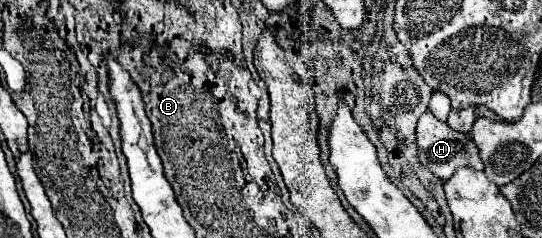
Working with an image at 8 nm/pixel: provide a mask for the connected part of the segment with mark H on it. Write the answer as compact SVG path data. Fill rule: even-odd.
M427 111L427 113L423 113L419 117L419 123L417 123L417 145L419 145L419 161L431 173L435 173L443 181L451 179L453 173L455 173L455 169L459 169L463 165L465 167L473 167L477 171L483 169L483 161L479 157L479 149L471 141L471 137L467 133L451 129L447 123L439 121L431 111Z

